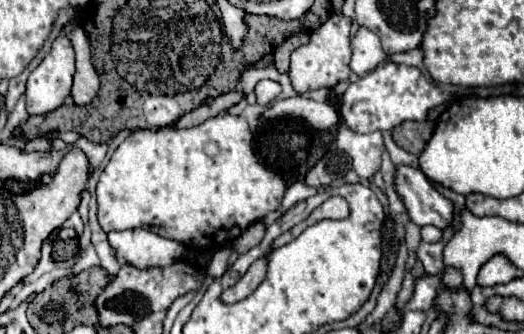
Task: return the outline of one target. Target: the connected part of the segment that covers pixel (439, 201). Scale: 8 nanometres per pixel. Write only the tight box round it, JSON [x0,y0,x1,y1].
[393,164,451,228]

